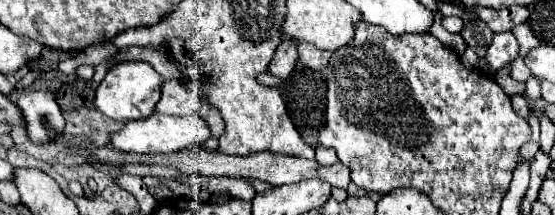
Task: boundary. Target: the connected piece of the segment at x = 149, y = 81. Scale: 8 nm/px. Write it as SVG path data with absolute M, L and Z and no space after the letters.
M121 62L115 64L101 80L95 92L95 106L113 120L121 122L141 120L153 114L155 104L161 98L161 86L163 86L163 76L155 72L155 68L149 62Z

